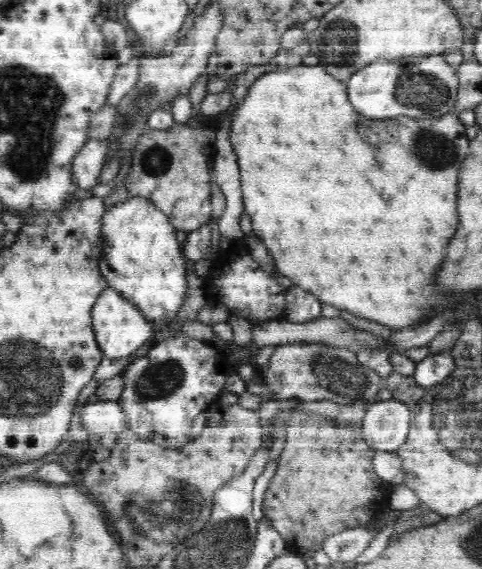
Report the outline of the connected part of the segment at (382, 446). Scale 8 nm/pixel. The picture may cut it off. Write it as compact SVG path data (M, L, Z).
M394 398L372 403L362 421L362 437L376 452L397 452L408 437L411 411Z

